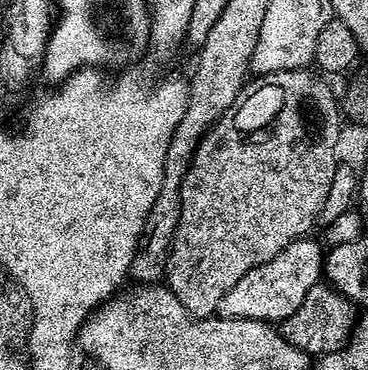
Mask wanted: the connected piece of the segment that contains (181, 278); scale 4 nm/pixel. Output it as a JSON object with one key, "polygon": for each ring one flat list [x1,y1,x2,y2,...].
{"polygon":[[308,68,291,70,280,70,268,76,258,76,253,86,244,90,243,96,226,113,219,118,206,131,201,142,198,143,194,152,193,161,181,185,182,210,179,213,178,229,175,231,173,243,168,251,168,261,165,265,164,280,168,289,179,299,179,303,189,312,189,316,198,319,212,317,217,313,219,303,247,271,251,271,260,265,266,265,279,251,286,249,293,241,304,238,309,228,318,224,321,208,327,200,328,192,331,190,332,179,335,177,336,167,339,164,337,157,337,144,341,141,341,117,342,110,339,101,333,98,329,85,316,72,309,73]]}

